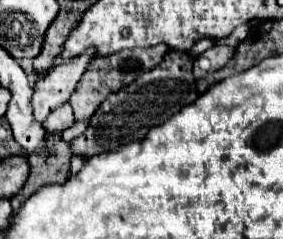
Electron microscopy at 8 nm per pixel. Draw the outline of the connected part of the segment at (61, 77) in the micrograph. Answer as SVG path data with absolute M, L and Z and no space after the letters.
M86 49L82 55L72 57L68 63L56 65L48 75L44 75L34 85L34 113L36 119L46 119L56 107L64 105L70 99L72 89L76 89L82 73L96 57L96 49Z

